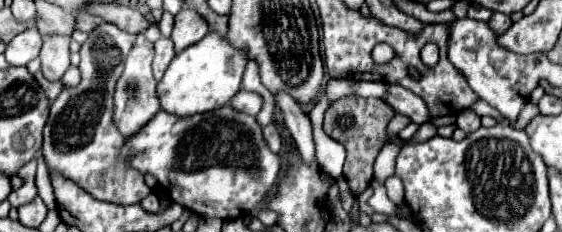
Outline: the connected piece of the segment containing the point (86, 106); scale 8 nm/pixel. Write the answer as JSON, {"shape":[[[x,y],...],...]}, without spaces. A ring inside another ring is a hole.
{"shape":[[[102,22],[94,28],[80,48],[82,80],[74,88],[64,88],[52,102],[50,118],[44,128],[42,156],[46,166],[78,186],[94,186],[94,198],[112,204],[136,204],[150,194],[144,176],[140,176],[128,160],[120,158],[124,138],[112,124],[114,84],[124,70],[124,60],[134,42],[136,36],[128,36],[110,22]]]}

